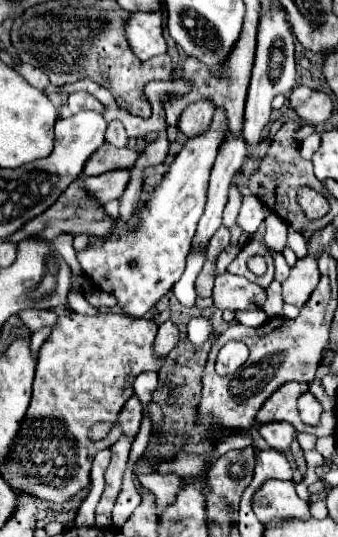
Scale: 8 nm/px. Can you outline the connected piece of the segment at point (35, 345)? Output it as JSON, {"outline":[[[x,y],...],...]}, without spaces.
{"outline":[[[46,327],[46,329],[42,329],[42,331],[38,331],[38,333],[32,335],[32,339],[30,339],[30,353],[32,353],[34,361],[36,361],[36,355],[38,355],[38,351],[40,351],[42,343],[46,341],[48,335],[50,335],[50,327]]]}

